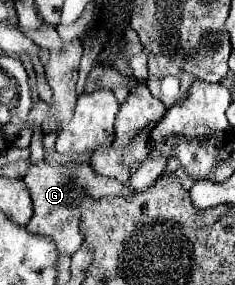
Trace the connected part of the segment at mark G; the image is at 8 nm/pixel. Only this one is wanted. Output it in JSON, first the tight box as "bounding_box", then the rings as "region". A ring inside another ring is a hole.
{"bounding_box":[23,163,85,255],"region":[[[37,163],[29,167],[23,179],[33,199],[33,217],[27,223],[27,231],[31,231],[33,235],[51,237],[59,253],[73,255],[83,243],[83,237],[79,233],[79,203],[85,195],[85,189],[77,185],[73,173],[65,165]]]}

